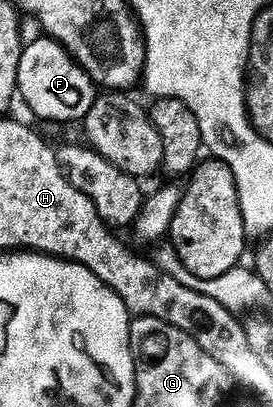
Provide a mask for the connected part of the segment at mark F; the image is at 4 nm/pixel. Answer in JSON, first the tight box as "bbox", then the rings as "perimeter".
{"bbox":[17,36,95,122],"perimeter":[[[37,36],[33,43],[22,45],[17,64],[17,94],[29,105],[33,114],[53,122],[84,119],[95,97],[95,83],[72,54],[48,36]]]}

